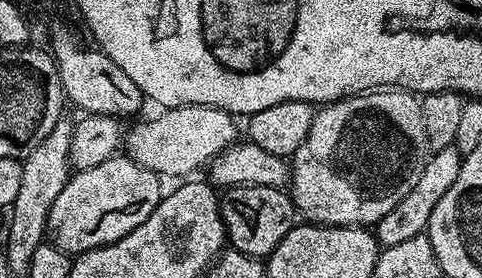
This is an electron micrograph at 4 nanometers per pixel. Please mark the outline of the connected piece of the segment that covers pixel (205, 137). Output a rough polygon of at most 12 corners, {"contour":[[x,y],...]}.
{"contour":[[164,109],[127,130],[126,155],[188,179],[236,144],[237,118]]}

